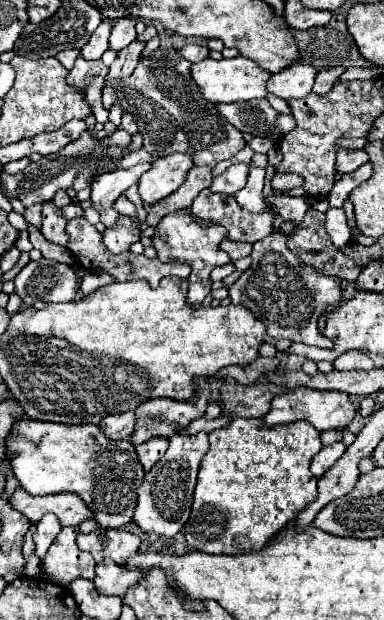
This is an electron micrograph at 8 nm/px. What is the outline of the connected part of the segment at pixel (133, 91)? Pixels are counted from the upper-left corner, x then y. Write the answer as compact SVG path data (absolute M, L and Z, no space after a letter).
M158 47L148 57L138 61L130 77L114 83L116 101L122 111L130 113L138 123L144 149L154 159L180 151L188 153L194 159L194 165L214 167L244 149L246 141L242 133L216 111L216 105L200 95L200 89L190 75L190 67L192 63L186 61L178 49Z

